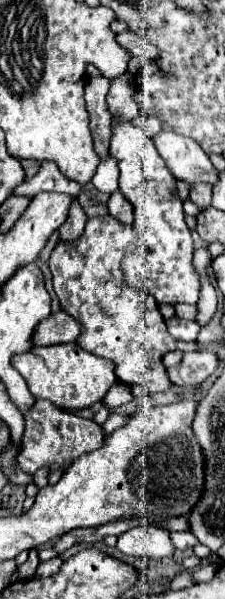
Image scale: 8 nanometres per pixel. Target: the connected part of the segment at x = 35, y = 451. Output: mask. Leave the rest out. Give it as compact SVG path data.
M36 400L34 408L30 410L30 416L26 416L24 422L26 422L24 448L18 454L18 462L20 468L28 474L34 474L38 468L48 468L50 472L54 470L66 472L76 458L102 448L106 440L104 428L94 420L84 420L74 412L56 408L52 402L46 400Z

